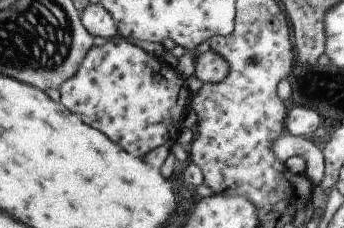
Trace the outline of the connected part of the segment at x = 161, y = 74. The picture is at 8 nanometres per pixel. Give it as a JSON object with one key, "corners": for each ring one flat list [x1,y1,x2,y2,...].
{"corners":[[120,34,86,53,78,72,58,88,62,104,134,156,146,156,159,146,172,147,184,128,192,92,175,67,127,42]]}

